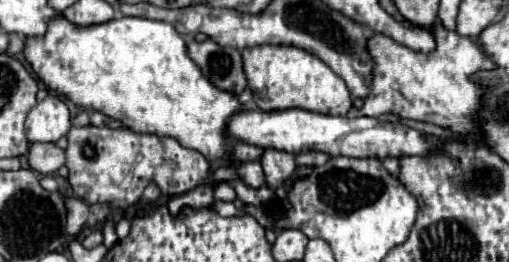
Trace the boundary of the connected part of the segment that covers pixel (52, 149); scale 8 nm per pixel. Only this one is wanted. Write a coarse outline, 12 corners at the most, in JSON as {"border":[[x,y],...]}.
{"border":[[31,144],[29,166],[55,174],[65,152],[55,144]]}

